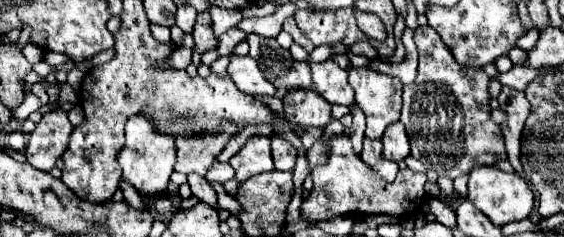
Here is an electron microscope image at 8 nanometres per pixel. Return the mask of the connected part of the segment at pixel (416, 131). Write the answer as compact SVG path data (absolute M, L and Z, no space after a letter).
M429 25L417 27L415 43L419 51L419 71L417 71L417 79L403 89L403 111L401 111L401 121L411 141L411 155L423 161L429 169L437 171L439 175L447 175L449 179L467 175L471 173L473 167L495 165L497 161L507 159L501 129L489 117L489 111L491 111L489 93L487 93L489 81L491 81L489 75L477 67L467 67L457 63L451 49L441 41L439 33L431 29Z

